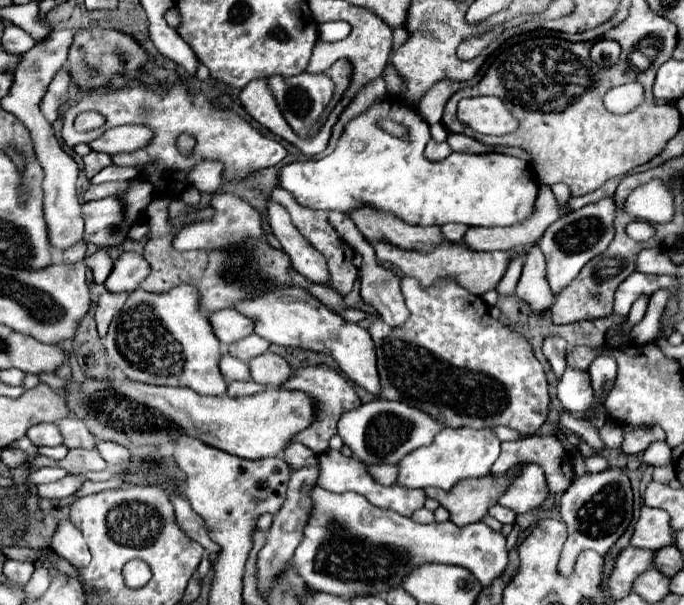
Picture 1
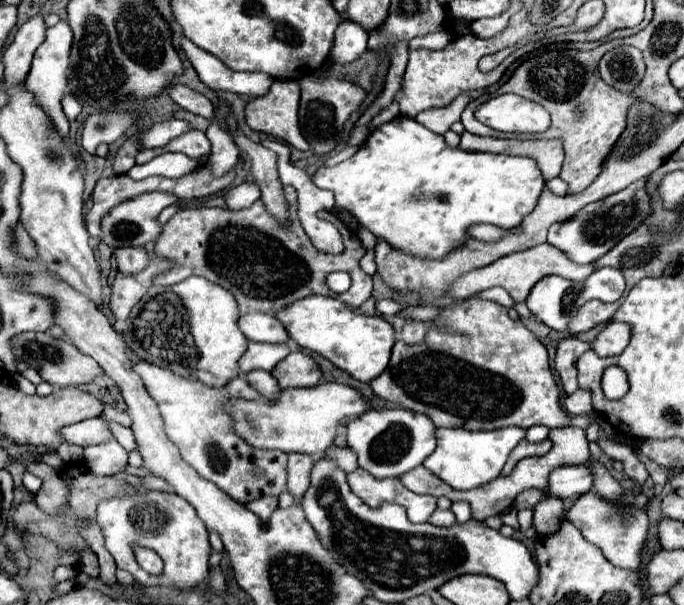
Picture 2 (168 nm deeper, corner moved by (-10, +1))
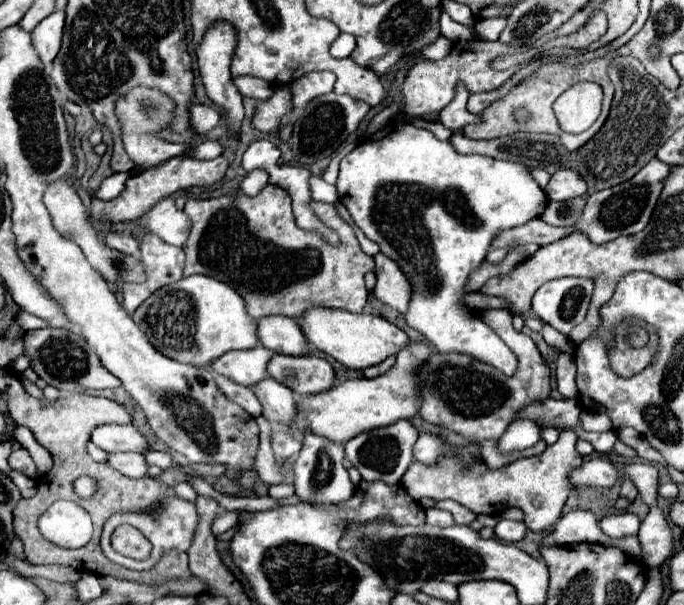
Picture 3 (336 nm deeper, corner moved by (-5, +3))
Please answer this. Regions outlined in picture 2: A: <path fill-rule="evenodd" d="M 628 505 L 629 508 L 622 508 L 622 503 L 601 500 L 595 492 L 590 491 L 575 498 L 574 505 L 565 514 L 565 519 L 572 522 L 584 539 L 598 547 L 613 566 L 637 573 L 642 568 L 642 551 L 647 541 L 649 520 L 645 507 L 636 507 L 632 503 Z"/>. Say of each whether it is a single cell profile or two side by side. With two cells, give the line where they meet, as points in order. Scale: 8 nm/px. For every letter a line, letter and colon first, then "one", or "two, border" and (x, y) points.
A: one

